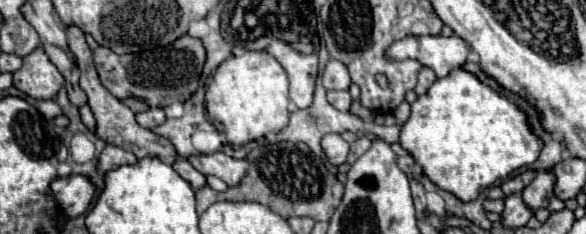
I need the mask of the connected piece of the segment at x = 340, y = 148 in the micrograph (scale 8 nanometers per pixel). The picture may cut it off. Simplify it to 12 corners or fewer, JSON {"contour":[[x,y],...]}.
{"contour":[[325,135],[323,153],[333,165],[347,159],[349,143],[341,135]]}

